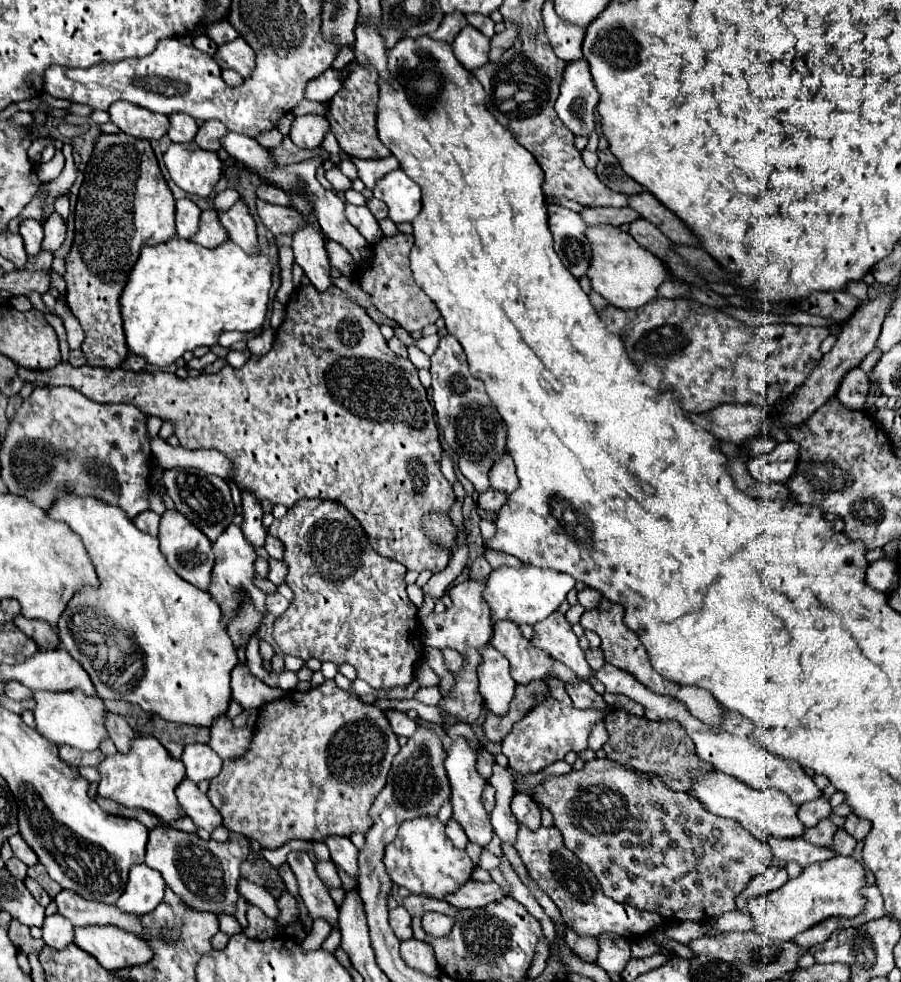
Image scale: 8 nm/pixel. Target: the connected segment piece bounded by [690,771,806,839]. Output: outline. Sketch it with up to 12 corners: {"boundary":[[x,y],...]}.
{"boundary":[[694,771],[690,793],[756,839],[806,829],[780,789]]}

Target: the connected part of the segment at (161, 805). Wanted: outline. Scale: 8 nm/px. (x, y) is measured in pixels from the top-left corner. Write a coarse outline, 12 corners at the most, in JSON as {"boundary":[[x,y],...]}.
{"boundary":[[154,737],[98,765],[100,797],[184,817],[174,795],[186,777]]}

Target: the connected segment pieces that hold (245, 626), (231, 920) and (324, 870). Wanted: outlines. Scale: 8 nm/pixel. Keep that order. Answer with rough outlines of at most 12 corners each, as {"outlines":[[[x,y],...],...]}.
{"outlines":[[[244,605],[228,629],[234,647],[246,647],[262,613]],[[218,915],[220,931],[238,935],[242,927],[234,915]],[[320,861],[316,873],[328,889],[342,887],[332,861]]]}

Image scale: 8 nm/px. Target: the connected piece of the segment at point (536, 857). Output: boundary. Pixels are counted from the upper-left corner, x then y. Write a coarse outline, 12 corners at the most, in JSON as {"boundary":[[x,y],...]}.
{"boundary":[[520,825],[516,851],[566,927],[638,937],[658,913],[614,903],[556,827]]}

